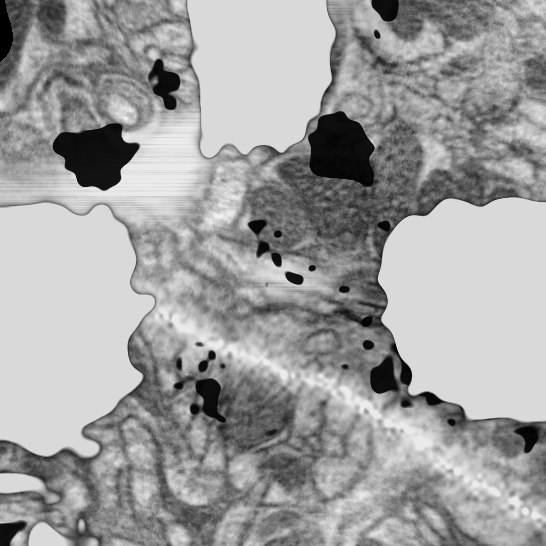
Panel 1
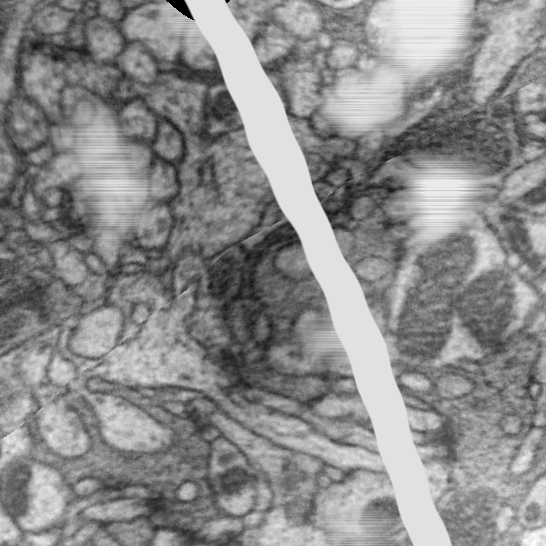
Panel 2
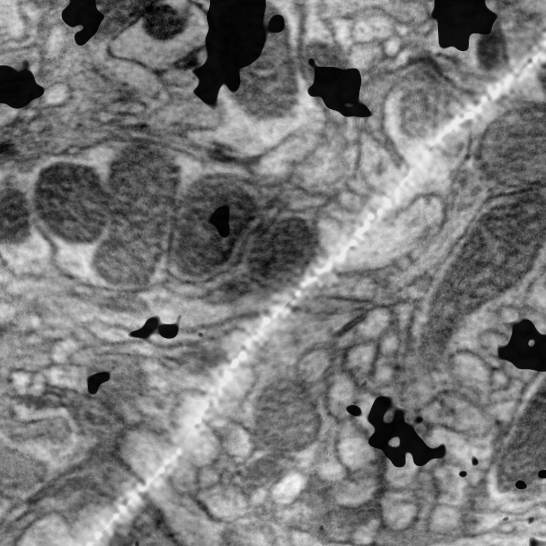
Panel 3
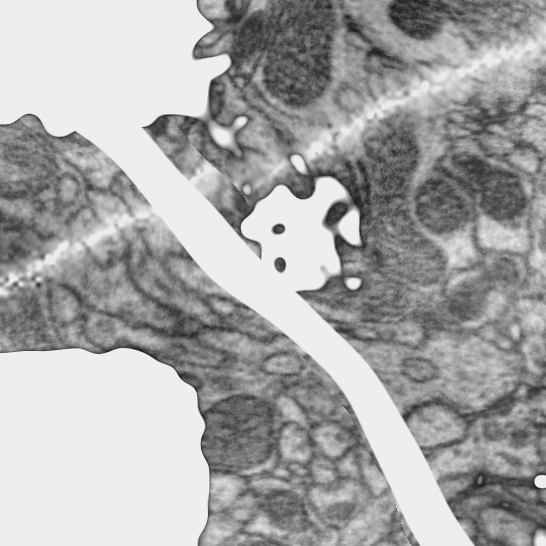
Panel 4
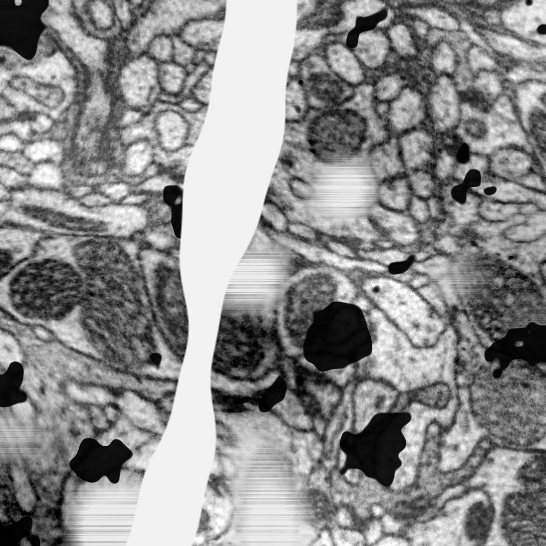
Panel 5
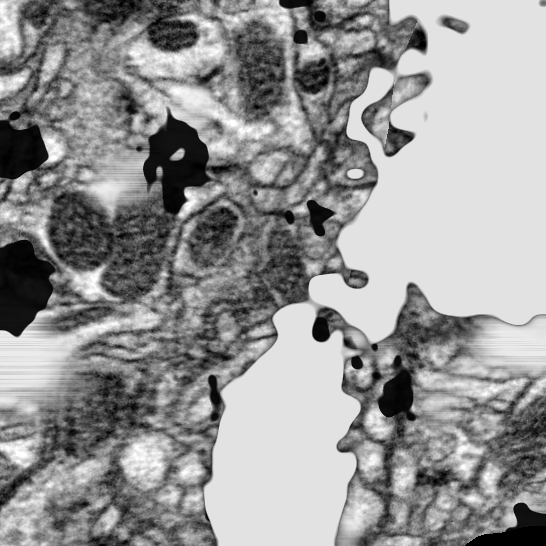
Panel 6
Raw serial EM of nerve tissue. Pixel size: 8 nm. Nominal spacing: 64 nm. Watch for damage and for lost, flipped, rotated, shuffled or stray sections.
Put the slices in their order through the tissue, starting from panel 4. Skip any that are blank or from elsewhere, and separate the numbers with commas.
4, 1, 3, 5, 6, 2

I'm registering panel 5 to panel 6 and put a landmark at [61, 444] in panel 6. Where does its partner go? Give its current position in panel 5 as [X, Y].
[80, 84]

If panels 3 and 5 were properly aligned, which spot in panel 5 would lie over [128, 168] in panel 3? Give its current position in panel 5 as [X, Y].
[101, 337]

